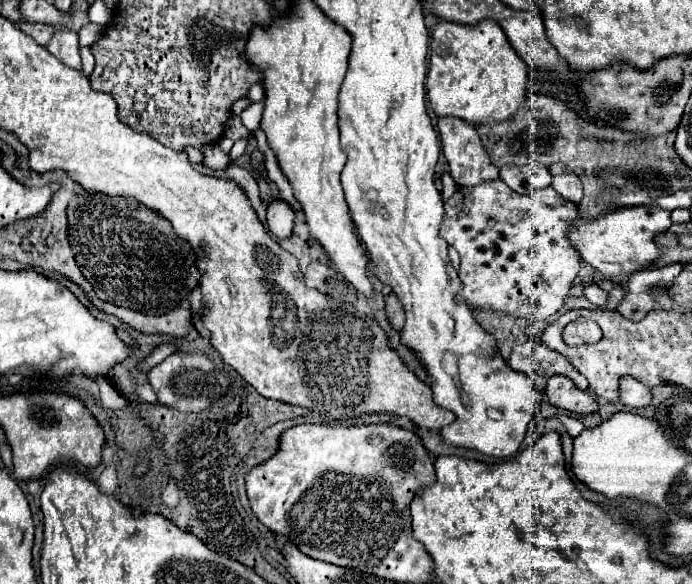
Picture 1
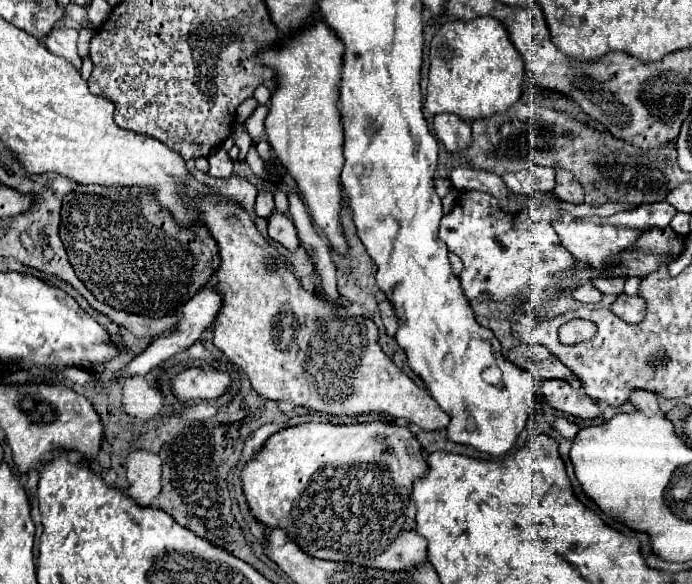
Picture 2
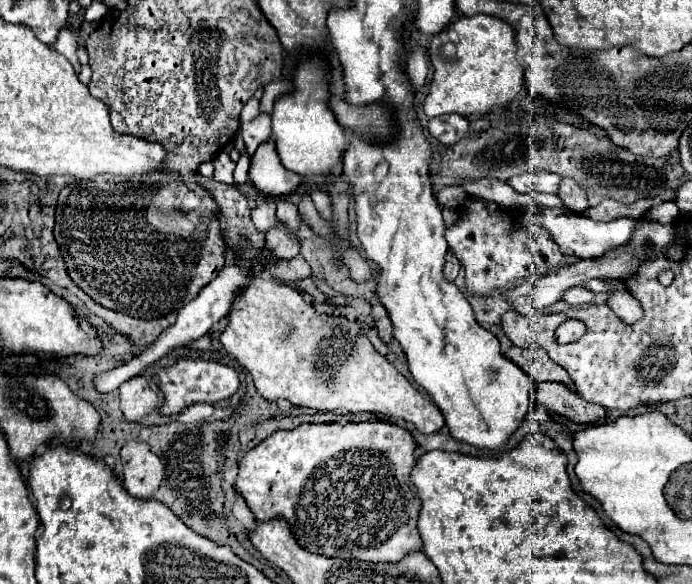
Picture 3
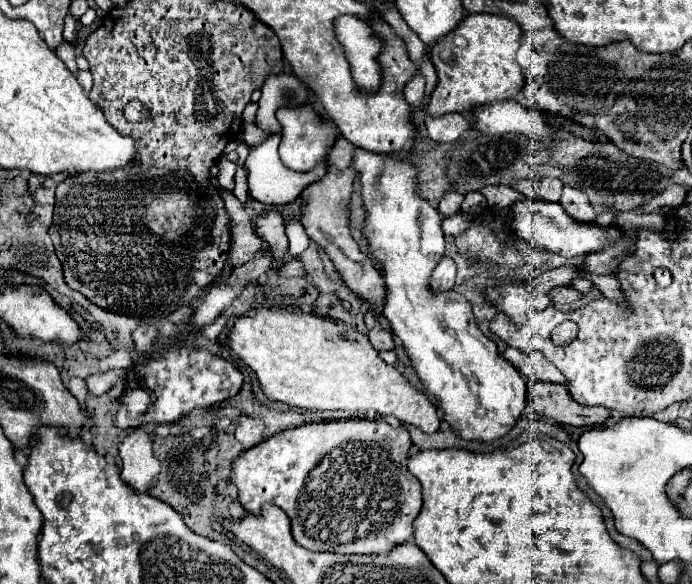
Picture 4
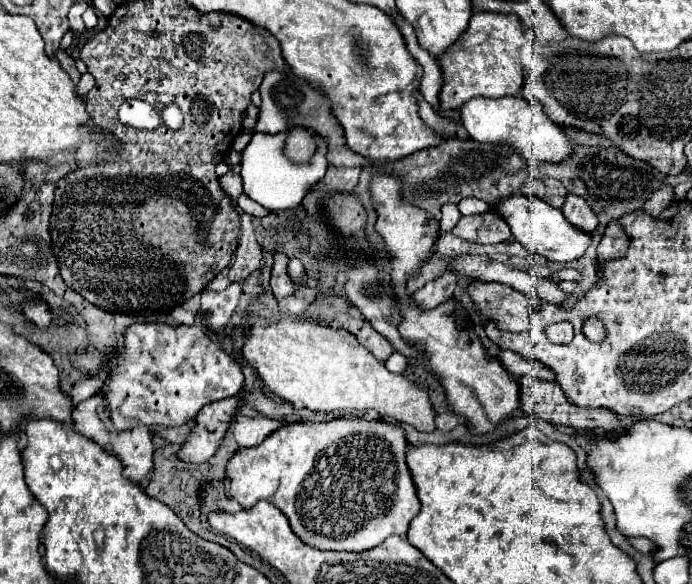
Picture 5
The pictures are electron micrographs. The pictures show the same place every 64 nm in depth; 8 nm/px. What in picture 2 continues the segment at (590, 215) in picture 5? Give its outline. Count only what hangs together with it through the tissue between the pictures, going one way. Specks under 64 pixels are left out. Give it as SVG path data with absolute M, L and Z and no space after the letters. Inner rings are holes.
M558 170L556 176L556 188L554 194L570 204L582 204L584 202L584 190L580 186L580 182L572 176L572 172L568 170Z

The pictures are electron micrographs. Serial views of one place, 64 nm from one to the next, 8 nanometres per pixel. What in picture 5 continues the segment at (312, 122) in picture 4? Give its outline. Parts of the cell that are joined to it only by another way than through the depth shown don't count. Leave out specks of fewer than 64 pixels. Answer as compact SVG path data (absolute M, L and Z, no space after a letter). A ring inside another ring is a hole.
M290 126L290 136L286 140L286 156L290 156L296 162L304 162L312 156L314 150L314 138L306 128Z

